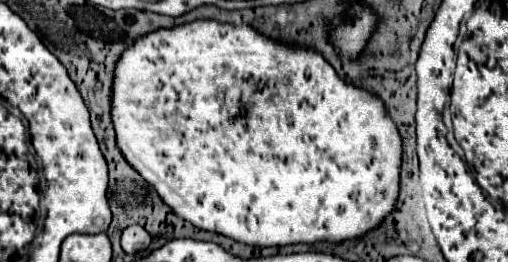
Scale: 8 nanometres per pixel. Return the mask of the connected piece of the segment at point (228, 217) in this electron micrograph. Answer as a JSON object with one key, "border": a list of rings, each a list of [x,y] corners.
{"border":[[[195,20],[191,24],[171,30],[157,30],[139,38],[129,50],[123,52],[115,68],[113,124],[117,132],[117,144],[125,160],[159,192],[163,202],[177,216],[197,228],[219,232],[251,246],[287,246],[297,242],[311,244],[317,240],[341,242],[363,236],[385,220],[385,216],[395,208],[395,200],[399,196],[401,136],[397,126],[389,120],[383,102],[377,96],[365,94],[363,90],[339,80],[335,70],[323,60],[321,54],[279,44],[247,24],[231,26],[219,24],[215,20]]]}

